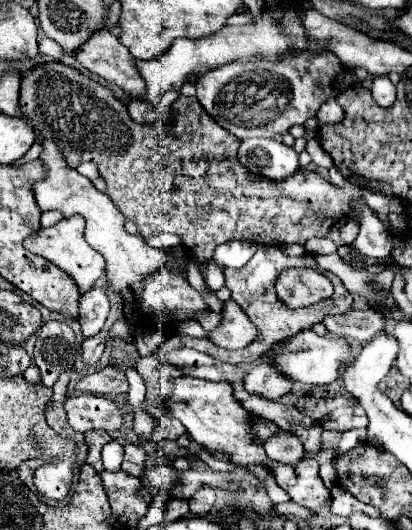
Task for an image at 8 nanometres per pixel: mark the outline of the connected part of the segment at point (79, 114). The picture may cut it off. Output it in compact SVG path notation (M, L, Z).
M44 62L22 72L20 110L42 140L56 142L70 168L78 168L82 162L94 162L98 166L110 198L126 218L136 222L146 240L162 232L176 234L198 262L210 260L214 248L228 240L248 240L262 246L306 244L314 236L326 236L334 222L348 218L348 190L336 188L318 172L300 170L286 180L266 180L264 176L246 172L236 160L240 140L214 124L196 98L182 96L182 114L176 116L174 126L136 124L108 86L68 64Z

